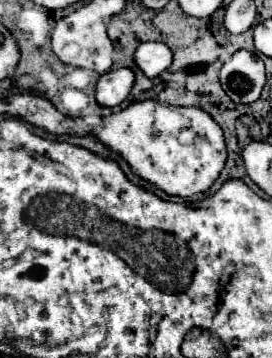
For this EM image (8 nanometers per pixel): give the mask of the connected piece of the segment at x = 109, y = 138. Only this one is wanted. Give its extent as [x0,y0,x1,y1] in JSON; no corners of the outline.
[91,100,227,198]

